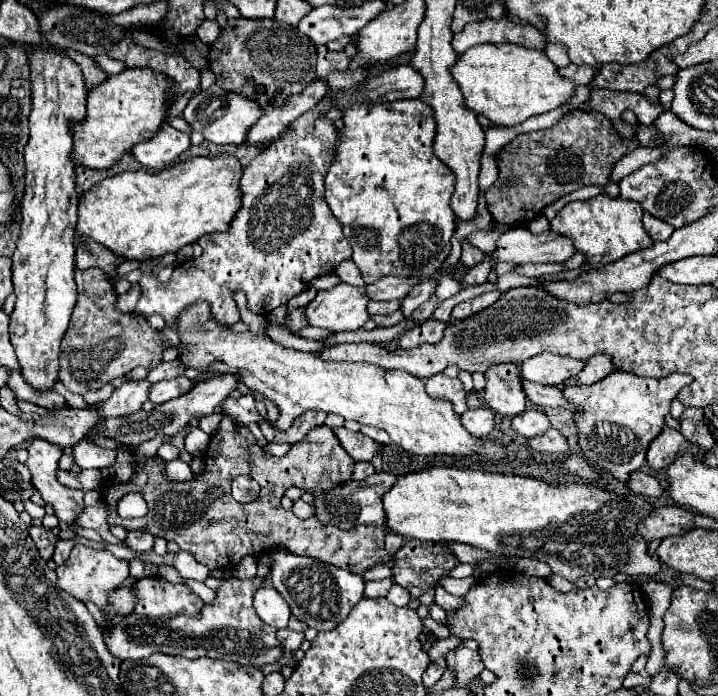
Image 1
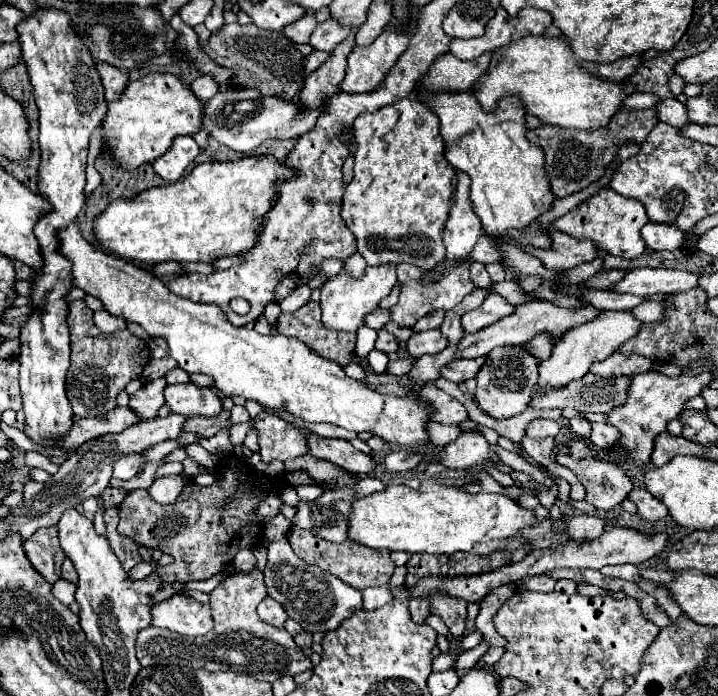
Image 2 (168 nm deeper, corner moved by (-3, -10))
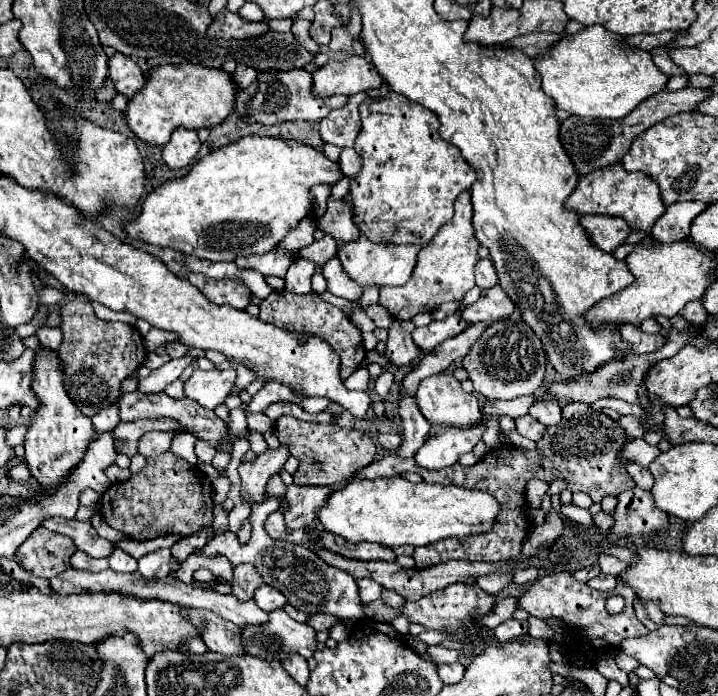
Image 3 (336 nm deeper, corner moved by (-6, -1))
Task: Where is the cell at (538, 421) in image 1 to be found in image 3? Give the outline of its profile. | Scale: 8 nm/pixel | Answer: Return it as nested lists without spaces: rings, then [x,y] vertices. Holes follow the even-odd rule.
[[[540,399],[540,401],[536,401],[530,407],[530,415],[536,421],[540,421],[540,423],[544,423],[544,425],[550,427],[550,425],[560,423],[560,419],[562,419],[562,407],[554,399]]]

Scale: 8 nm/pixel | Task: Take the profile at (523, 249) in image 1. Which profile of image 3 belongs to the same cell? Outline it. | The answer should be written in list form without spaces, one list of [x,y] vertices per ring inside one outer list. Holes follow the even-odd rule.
[[[582,215],[580,227],[586,231],[594,247],[606,253],[612,253],[616,247],[620,247],[630,233],[630,227],[624,219],[608,215]]]

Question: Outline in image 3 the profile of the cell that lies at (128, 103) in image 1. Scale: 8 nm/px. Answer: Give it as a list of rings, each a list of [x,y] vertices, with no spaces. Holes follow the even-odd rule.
[[[190,63],[158,65],[150,69],[150,73],[146,75],[146,85],[128,101],[126,123],[140,141],[162,147],[168,143],[176,127],[184,127],[184,129],[216,127],[222,109],[224,109],[224,119],[232,113],[236,91],[238,89],[228,73],[224,73],[224,97],[222,97],[220,79],[214,69],[190,65]]]

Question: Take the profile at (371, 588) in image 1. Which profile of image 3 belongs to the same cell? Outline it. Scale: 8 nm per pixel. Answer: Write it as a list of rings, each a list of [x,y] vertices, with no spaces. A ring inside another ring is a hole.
[[[372,579],[358,581],[358,587],[360,587],[360,597],[362,597],[364,605],[380,599],[380,595],[382,595],[382,587],[376,581],[372,581]]]

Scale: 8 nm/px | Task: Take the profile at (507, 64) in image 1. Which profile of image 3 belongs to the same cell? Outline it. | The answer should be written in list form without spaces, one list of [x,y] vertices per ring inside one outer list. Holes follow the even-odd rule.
[[[602,25],[584,27],[582,31],[560,39],[560,43],[554,43],[544,55],[538,55],[534,59],[534,67],[542,75],[544,93],[550,99],[554,99],[558,109],[564,109],[570,115],[596,117],[596,119],[620,119],[620,117],[626,117],[646,97],[662,91],[666,81],[668,81],[668,75],[664,75],[654,65],[652,57],[646,51],[624,49],[622,43],[624,43],[624,37],[608,33]]]

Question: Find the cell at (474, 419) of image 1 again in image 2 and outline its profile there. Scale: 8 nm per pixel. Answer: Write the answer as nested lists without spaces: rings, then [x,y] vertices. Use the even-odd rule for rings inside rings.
[[[463,432],[461,440],[437,452],[437,462],[445,468],[471,468],[481,460],[489,460],[489,444],[479,432]]]

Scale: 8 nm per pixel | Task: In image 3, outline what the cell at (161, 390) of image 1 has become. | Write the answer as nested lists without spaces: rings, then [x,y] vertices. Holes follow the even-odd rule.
[[[194,369],[190,379],[184,383],[184,395],[200,403],[204,409],[216,409],[234,389],[234,379],[236,379],[234,369],[228,371]]]

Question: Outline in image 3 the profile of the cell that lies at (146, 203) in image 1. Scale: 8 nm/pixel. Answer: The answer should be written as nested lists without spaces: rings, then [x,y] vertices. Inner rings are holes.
[[[250,135],[250,137],[244,137],[228,147],[220,147],[212,153],[208,153],[206,157],[198,159],[194,163],[194,167],[184,175],[184,177],[178,177],[178,179],[172,179],[172,181],[166,181],[162,183],[160,187],[156,187],[148,197],[146,201],[142,203],[142,211],[136,219],[128,221],[124,225],[124,231],[130,239],[140,239],[144,243],[150,243],[150,245],[158,245],[158,247],[170,247],[174,251],[180,251],[184,255],[194,255],[194,257],[200,257],[200,259],[208,259],[208,261],[234,261],[238,255],[262,255],[262,253],[268,253],[272,251],[280,241],[282,237],[298,225],[300,219],[308,217],[310,215],[310,203],[314,201],[314,197],[310,195],[310,187],[316,185],[316,183],[336,183],[342,179],[342,173],[340,173],[340,167],[338,163],[332,163],[330,159],[324,157],[322,151],[318,149],[312,149],[308,145],[302,145],[298,141],[284,141],[280,137],[260,137],[260,135]]]

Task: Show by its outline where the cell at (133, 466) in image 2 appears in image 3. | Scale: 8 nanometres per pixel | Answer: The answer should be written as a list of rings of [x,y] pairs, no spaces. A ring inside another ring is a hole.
[[[150,431],[144,433],[144,437],[138,443],[138,453],[144,455],[146,459],[154,459],[156,455],[168,451],[170,443],[172,443],[172,433],[162,433],[162,431]]]

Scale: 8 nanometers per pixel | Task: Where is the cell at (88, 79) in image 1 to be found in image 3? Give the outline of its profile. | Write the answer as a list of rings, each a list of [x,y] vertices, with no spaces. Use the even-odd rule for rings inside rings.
[[[114,53],[108,59],[108,69],[116,91],[126,97],[132,97],[144,85],[144,75],[132,57]]]

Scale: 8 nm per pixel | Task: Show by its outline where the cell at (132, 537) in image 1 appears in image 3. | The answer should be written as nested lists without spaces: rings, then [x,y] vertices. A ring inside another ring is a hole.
[[[114,545],[108,559],[110,559],[110,569],[114,569],[114,571],[122,571],[122,573],[134,573],[136,571],[136,559],[118,545]]]

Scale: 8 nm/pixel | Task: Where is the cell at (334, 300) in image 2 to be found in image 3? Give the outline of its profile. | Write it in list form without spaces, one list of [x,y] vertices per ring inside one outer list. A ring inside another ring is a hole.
[[[362,235],[358,241],[346,243],[344,247],[340,247],[338,259],[340,259],[346,275],[352,277],[352,281],[356,281],[362,289],[386,287],[386,285],[398,287],[410,279],[412,269],[416,265],[418,251],[420,251],[420,247],[416,247],[416,245],[374,245],[372,241],[368,241]]]

